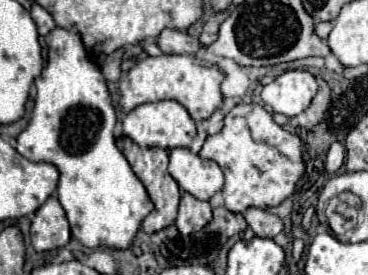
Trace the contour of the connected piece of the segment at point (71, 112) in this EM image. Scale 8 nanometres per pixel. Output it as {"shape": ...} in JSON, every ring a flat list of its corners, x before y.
{"shape":[[55,28,45,36,49,64,35,80,37,96,33,106,33,116,29,126,17,138,17,152,31,162,49,162,59,170,59,186,57,198,67,214,71,224,71,236,77,238,87,248,115,248,127,250,141,228,143,218,151,212,151,198,147,198,147,190,119,148,115,146,113,126,115,126,115,108,111,106,111,94,107,90,105,78,99,72,99,66,91,60,87,50,81,44,81,38,69,30]]}

